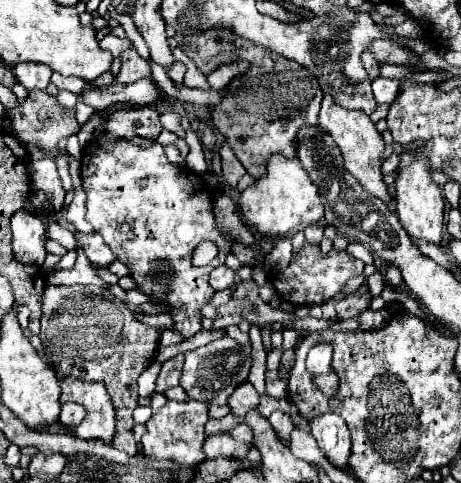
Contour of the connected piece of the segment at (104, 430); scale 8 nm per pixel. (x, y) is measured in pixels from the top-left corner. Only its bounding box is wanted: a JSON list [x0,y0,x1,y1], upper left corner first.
[61,379,115,445]

